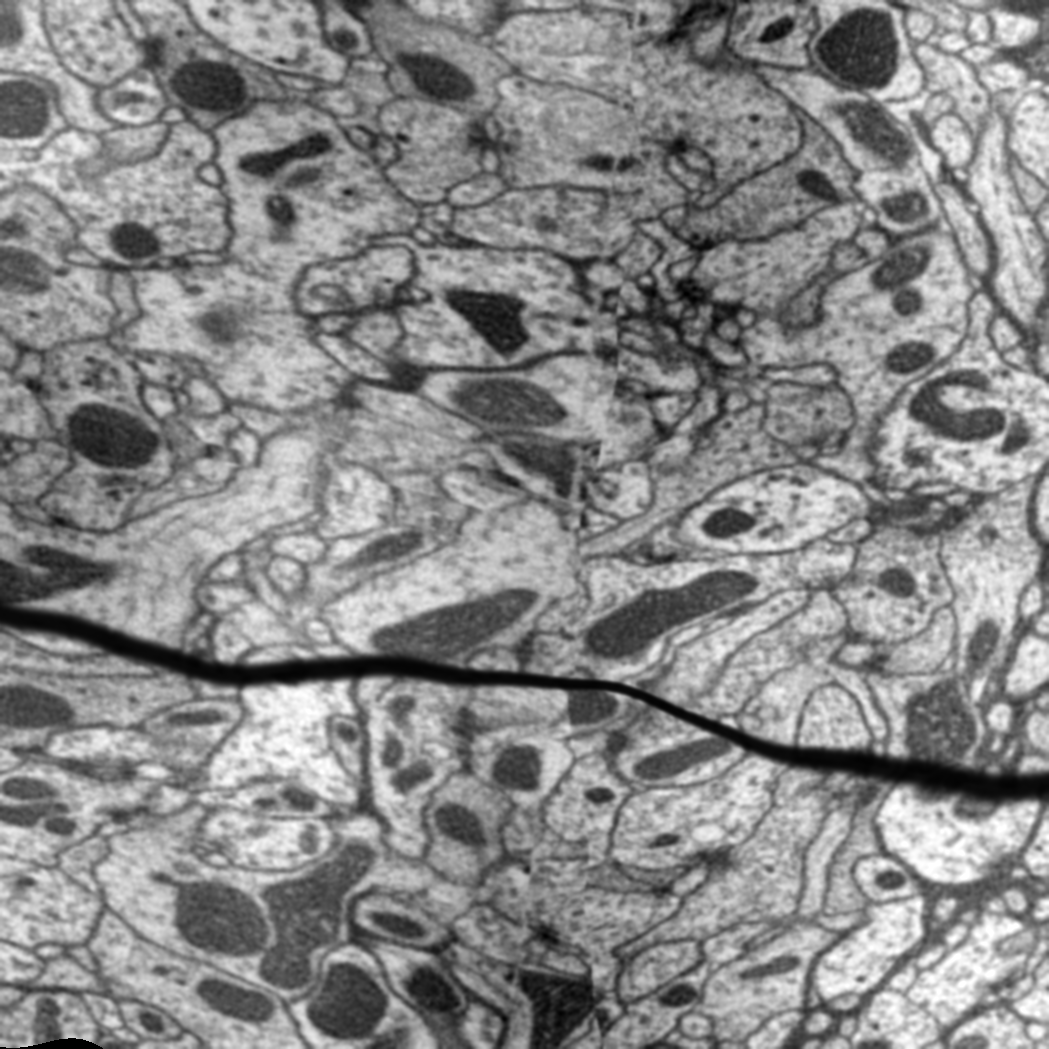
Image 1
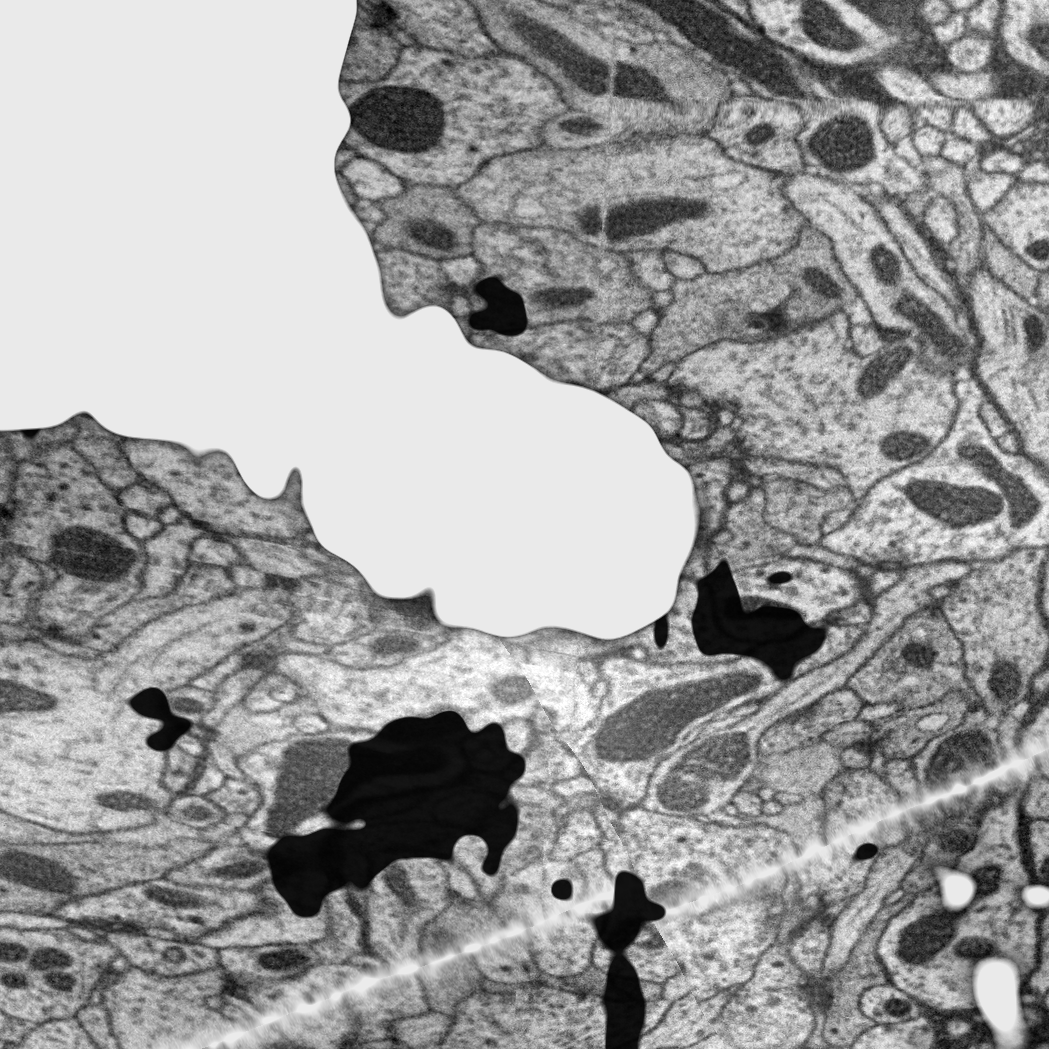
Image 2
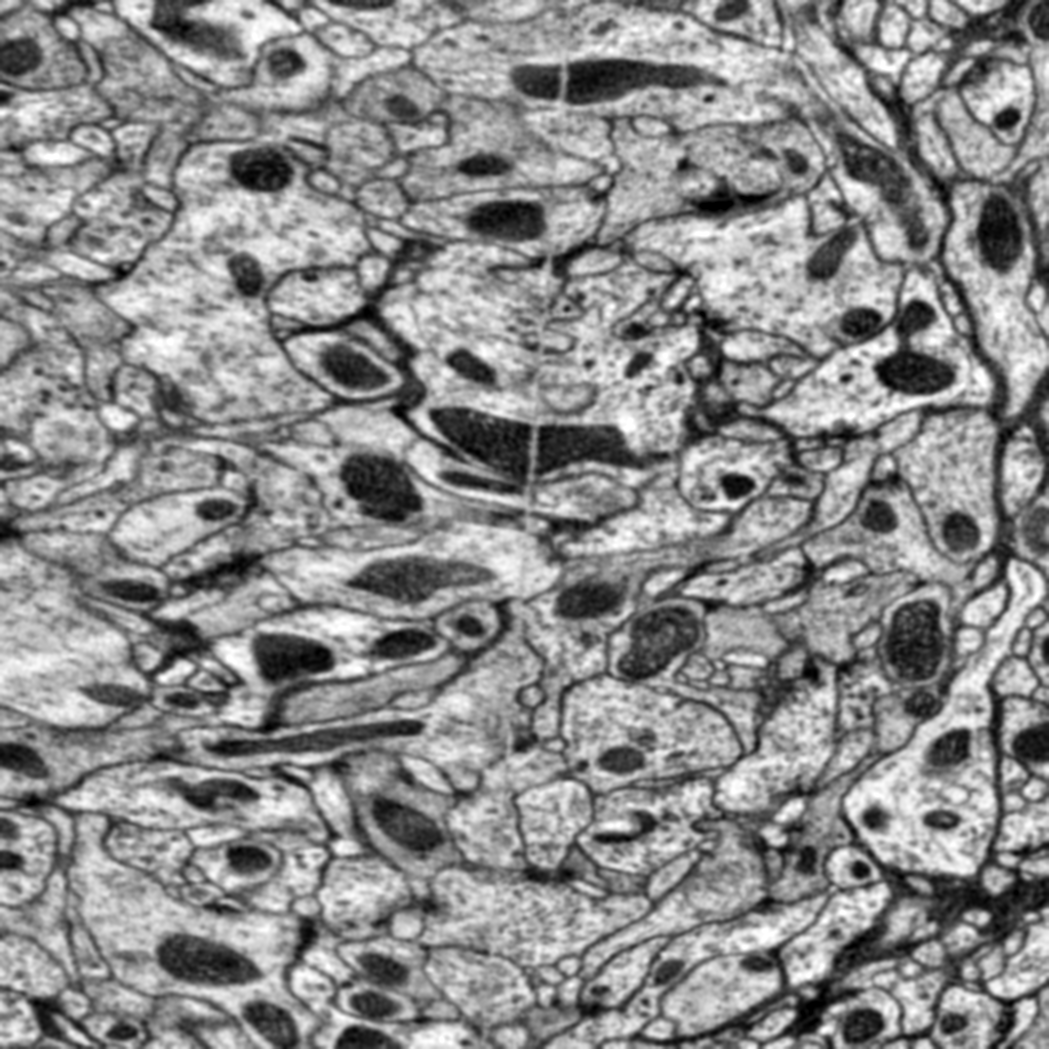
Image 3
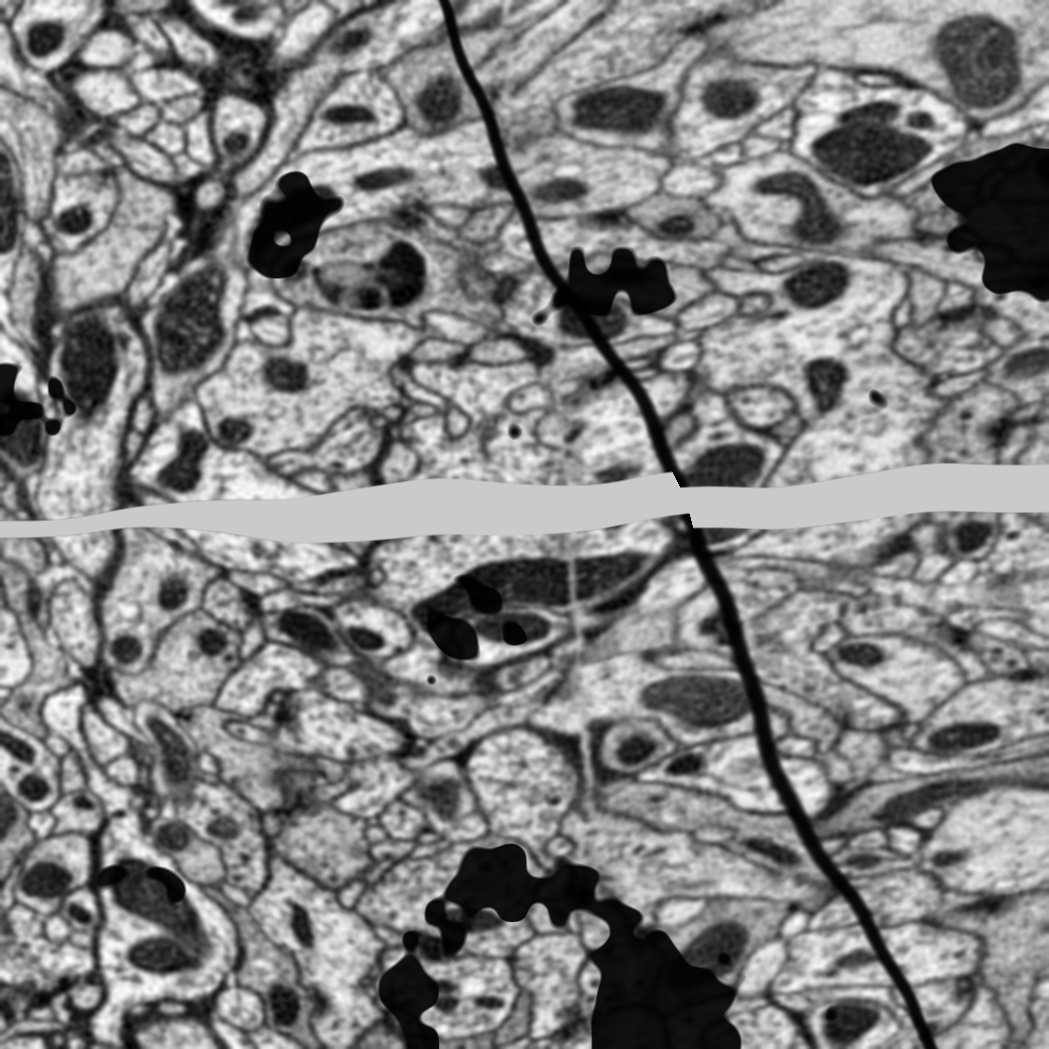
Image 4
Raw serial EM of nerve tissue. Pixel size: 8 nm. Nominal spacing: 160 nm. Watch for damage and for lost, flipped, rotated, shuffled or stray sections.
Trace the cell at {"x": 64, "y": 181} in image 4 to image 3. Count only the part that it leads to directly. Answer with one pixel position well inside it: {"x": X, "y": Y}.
{"x": 1002, "y": 95}

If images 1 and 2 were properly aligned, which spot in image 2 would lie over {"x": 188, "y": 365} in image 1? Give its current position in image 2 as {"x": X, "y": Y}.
{"x": 165, "y": 485}

